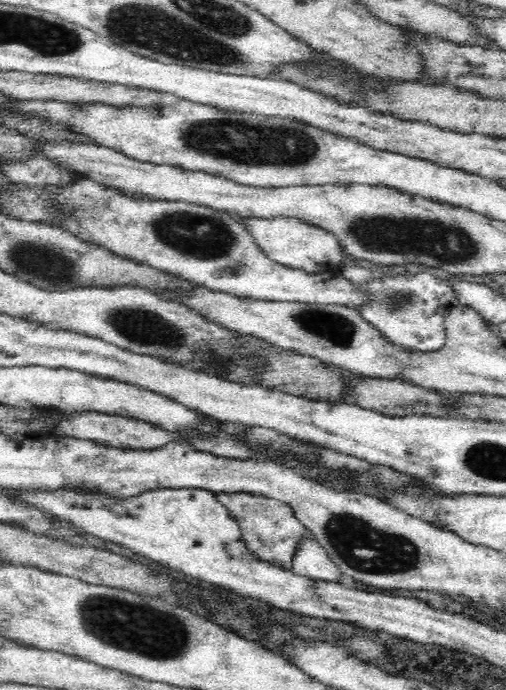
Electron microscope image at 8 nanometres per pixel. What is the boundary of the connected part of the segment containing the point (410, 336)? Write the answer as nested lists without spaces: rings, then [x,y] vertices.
[[[413,268],[405,275],[374,275],[365,286],[372,291],[374,302],[362,309],[362,318],[389,338],[390,342],[406,350],[434,351],[445,345],[448,337],[449,312],[458,305],[451,281],[444,280],[422,268]]]

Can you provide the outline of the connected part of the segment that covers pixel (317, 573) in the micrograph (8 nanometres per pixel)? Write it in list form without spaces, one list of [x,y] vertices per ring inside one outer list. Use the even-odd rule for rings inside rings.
[[[313,537],[302,542],[302,547],[294,555],[291,571],[315,581],[337,582],[338,578],[342,578],[339,566],[330,560]]]

